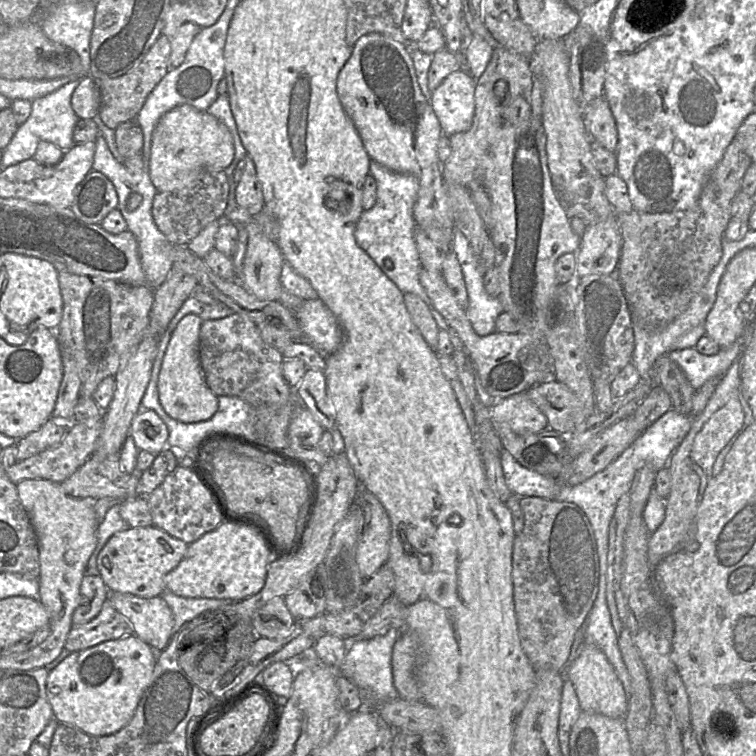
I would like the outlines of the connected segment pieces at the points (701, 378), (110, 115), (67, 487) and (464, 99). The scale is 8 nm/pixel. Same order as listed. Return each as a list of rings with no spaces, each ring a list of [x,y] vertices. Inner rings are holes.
[[[737,340],[731,346],[720,349],[715,355],[703,355],[692,347],[673,350],[668,353],[668,357],[681,368],[696,391],[709,379],[723,376],[738,356],[739,350],[740,342]]]
[[[161,35],[136,68],[117,78],[97,83],[100,92],[99,113],[108,128],[116,130],[121,124],[136,120],[150,93],[171,69],[170,54],[170,39]]]
[[[111,454],[108,457],[98,457],[91,455],[83,466],[81,466],[72,476],[60,483],[63,491],[74,498],[92,498],[99,500],[110,497],[120,501],[139,497],[136,493],[139,475],[137,468],[133,474],[121,471],[119,465],[119,454]]]
[[[465,70],[449,74],[431,93],[430,103],[443,134],[470,129],[475,114],[476,79]]]

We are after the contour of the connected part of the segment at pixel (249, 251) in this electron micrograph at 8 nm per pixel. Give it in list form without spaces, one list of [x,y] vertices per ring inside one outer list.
[[[238,205],[228,215],[228,220],[236,226],[245,226],[248,233],[243,267],[241,273],[236,276],[236,281],[238,281],[248,293],[255,296],[258,300],[278,301],[286,308],[296,312],[300,308],[303,299],[290,294],[281,284],[280,276],[285,260],[277,244],[264,236],[258,225],[254,222],[253,216]]]

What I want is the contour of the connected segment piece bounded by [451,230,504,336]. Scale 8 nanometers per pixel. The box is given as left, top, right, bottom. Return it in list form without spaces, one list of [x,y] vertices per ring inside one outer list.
[[[454,230],[451,249],[456,254],[468,295],[467,317],[479,336],[495,332],[495,320],[504,311],[499,297],[490,296],[484,287],[482,270],[475,258],[468,239]]]

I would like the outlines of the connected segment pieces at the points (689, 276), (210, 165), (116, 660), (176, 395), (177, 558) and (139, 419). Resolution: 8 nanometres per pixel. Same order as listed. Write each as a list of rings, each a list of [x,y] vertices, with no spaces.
[[[733,140],[722,159],[708,175],[698,203],[684,211],[648,213],[633,209],[628,213],[616,213],[622,233],[622,248],[616,275],[625,292],[633,328],[639,325],[647,331],[660,331],[673,322],[688,307],[721,259],[722,236],[732,217],[732,200],[741,189],[745,173],[752,164],[751,158]]]
[[[182,104],[166,112],[152,132],[149,177],[158,192],[177,192],[187,188],[204,171],[224,171],[234,158],[233,137],[216,117]]]
[[[134,634],[70,653],[49,671],[46,680],[54,718],[91,736],[118,732],[133,717],[155,665],[153,648]]]
[[[195,314],[186,315],[172,333],[158,376],[159,401],[165,412],[183,423],[211,418],[218,409],[218,396],[207,386],[199,356],[199,335],[203,320]]]
[[[153,525],[130,527],[110,537],[97,557],[97,568],[110,592],[153,598],[166,591],[164,578],[179,565],[187,548],[187,543]]]
[[[140,410],[132,420],[130,434],[139,450],[153,455],[167,447],[168,428],[154,410]]]

